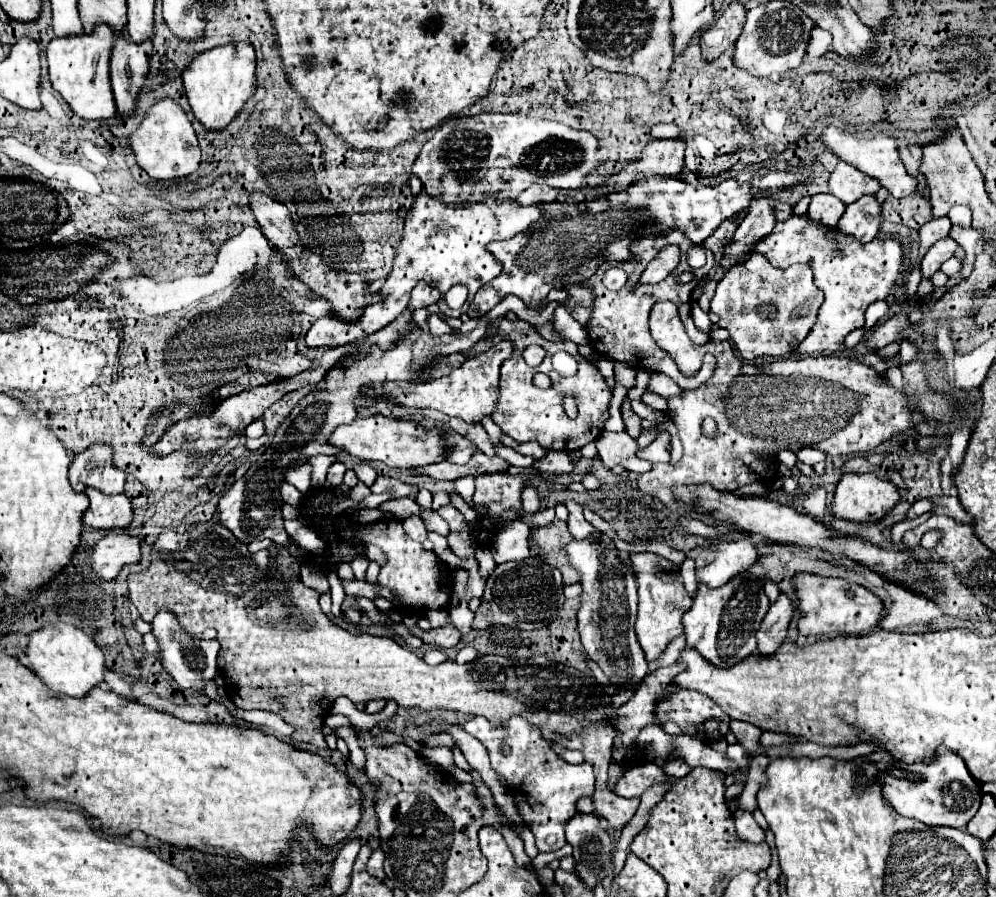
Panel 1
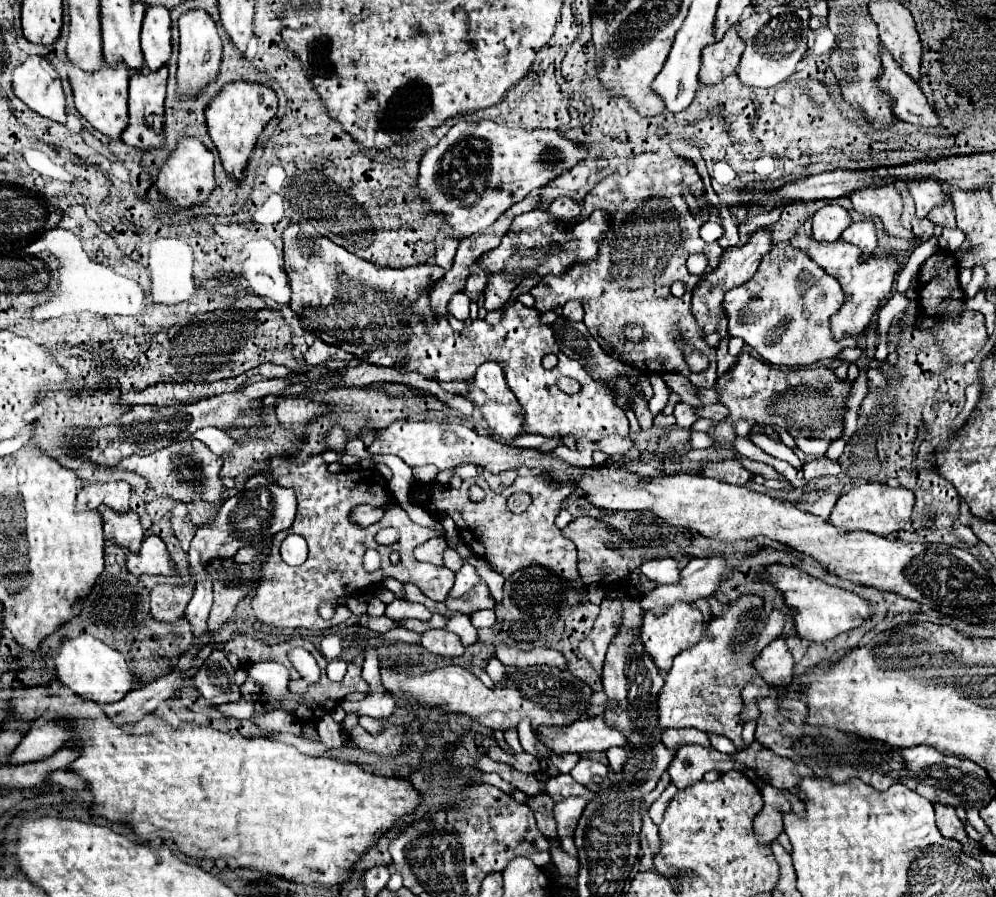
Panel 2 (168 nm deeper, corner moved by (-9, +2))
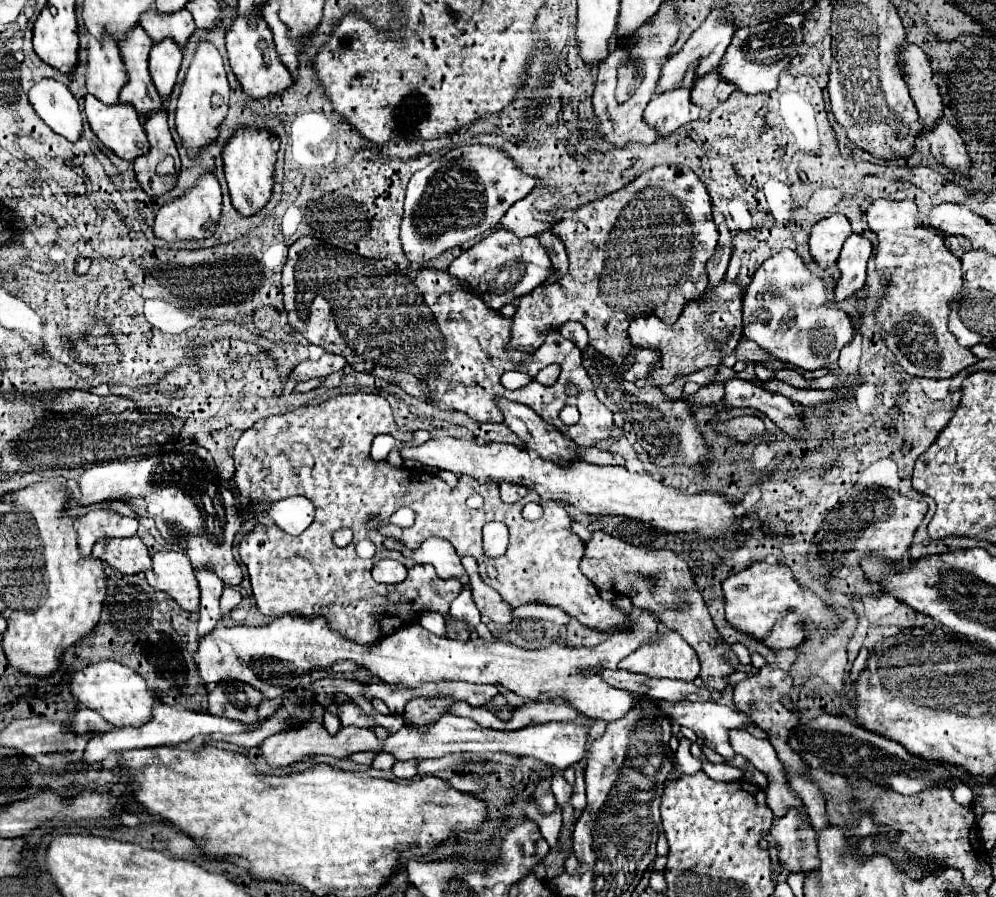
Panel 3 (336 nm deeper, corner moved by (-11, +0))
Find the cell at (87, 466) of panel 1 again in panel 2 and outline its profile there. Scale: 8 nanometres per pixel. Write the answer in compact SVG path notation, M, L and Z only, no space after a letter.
M125 481L85 485L77 495L77 511L97 511L99 505L107 505L115 513L129 511L131 489Z

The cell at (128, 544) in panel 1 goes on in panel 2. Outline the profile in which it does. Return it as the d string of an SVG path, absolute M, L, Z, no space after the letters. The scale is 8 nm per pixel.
M151 535L143 541L141 553L127 553L127 569L133 575L175 575L175 563L165 543Z

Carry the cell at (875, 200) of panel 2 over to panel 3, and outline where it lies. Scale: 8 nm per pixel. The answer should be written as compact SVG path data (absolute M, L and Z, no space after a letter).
M877 199L873 201L865 211L869 229L873 229L879 237L875 263L881 273L889 277L889 287L885 289L885 297L877 307L877 323L883 327L887 335L887 347L893 351L897 363L911 375L917 377L935 377L945 379L953 377L961 369L973 365L977 357L971 353L971 349L961 347L957 339L953 339L953 333L947 327L949 311L953 299L961 295L961 261L945 247L943 234L933 233L917 221L917 207L913 201L891 201L891 199Z

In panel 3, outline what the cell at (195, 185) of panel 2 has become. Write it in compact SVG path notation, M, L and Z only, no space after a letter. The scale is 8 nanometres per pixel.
M207 171L203 173L193 187L185 189L185 193L165 205L159 207L157 219L155 219L155 235L165 239L165 241L175 241L175 239L205 239L213 235L213 225L219 221L221 211L221 187L217 183L217 177Z

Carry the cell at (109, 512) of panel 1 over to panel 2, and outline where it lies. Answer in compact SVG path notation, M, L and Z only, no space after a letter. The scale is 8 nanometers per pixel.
M103 505L97 509L101 519L103 519L103 529L105 529L105 541L119 545L127 551L139 553L139 547L143 543L143 529L139 523L139 515L129 511L129 513L111 513L111 509L103 509Z

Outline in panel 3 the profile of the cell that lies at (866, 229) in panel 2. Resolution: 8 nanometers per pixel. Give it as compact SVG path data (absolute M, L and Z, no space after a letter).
M849 235L843 245L843 251L837 259L837 269L841 271L841 279L835 287L835 301L849 299L865 285L865 271L867 261L871 257L873 245L865 235Z

